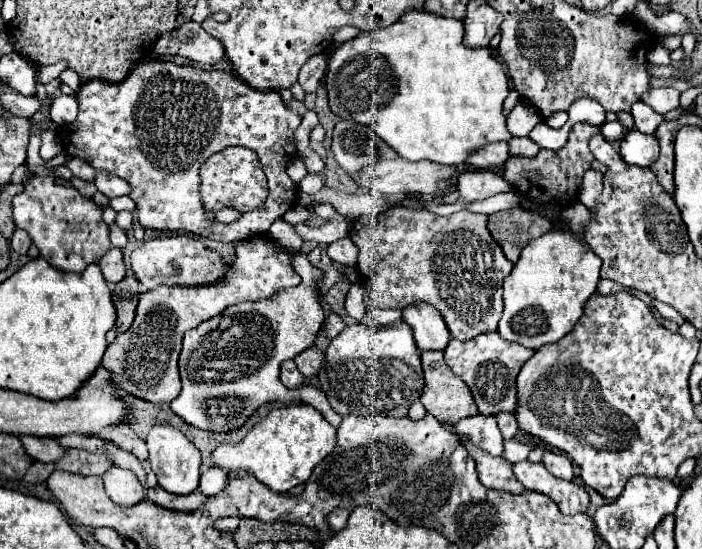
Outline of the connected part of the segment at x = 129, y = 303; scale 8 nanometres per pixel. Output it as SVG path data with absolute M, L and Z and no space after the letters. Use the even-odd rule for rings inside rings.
M126 275L126 279L122 279L120 283L114 285L112 299L114 299L116 311L118 311L116 333L128 331L128 327L132 325L138 297L140 297L140 283L134 279L134 275Z

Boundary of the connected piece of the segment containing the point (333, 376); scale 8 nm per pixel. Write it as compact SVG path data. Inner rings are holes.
M396 321L388 327L368 327L364 323L344 327L330 341L318 379L320 389L338 415L406 415L424 387L420 351L410 333L410 325Z

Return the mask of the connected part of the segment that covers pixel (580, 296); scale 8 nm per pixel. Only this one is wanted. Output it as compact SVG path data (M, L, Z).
M552 229L530 241L522 249L512 273L504 279L504 313L498 325L500 335L532 351L546 343L560 341L582 317L584 305L596 291L598 279L600 257L572 231Z

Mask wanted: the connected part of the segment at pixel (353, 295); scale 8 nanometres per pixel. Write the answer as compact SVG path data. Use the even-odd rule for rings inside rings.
M354 283L346 295L346 301L344 301L344 307L346 307L346 313L354 319L362 319L366 313L366 307L364 298L366 295L366 288L358 283Z

